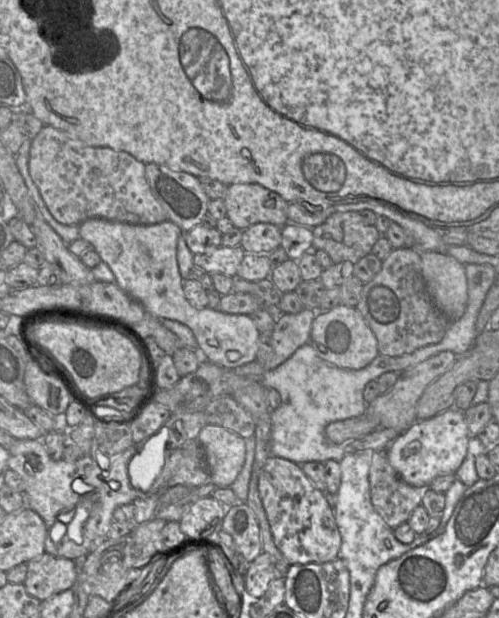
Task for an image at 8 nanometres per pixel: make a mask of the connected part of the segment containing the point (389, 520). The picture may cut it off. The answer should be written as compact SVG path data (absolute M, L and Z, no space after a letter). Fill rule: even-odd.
M375 451L369 470L370 498L376 512L392 529L407 523L412 511L421 505L423 491L404 482L390 465L386 451Z

